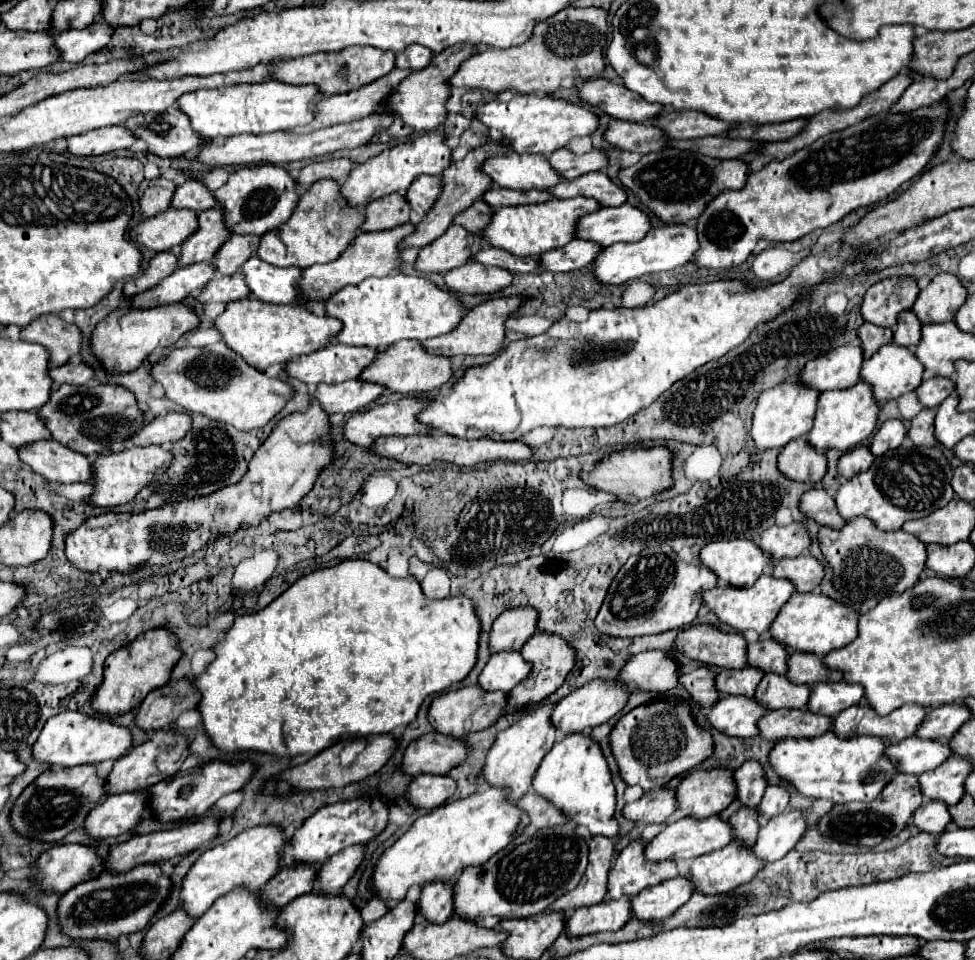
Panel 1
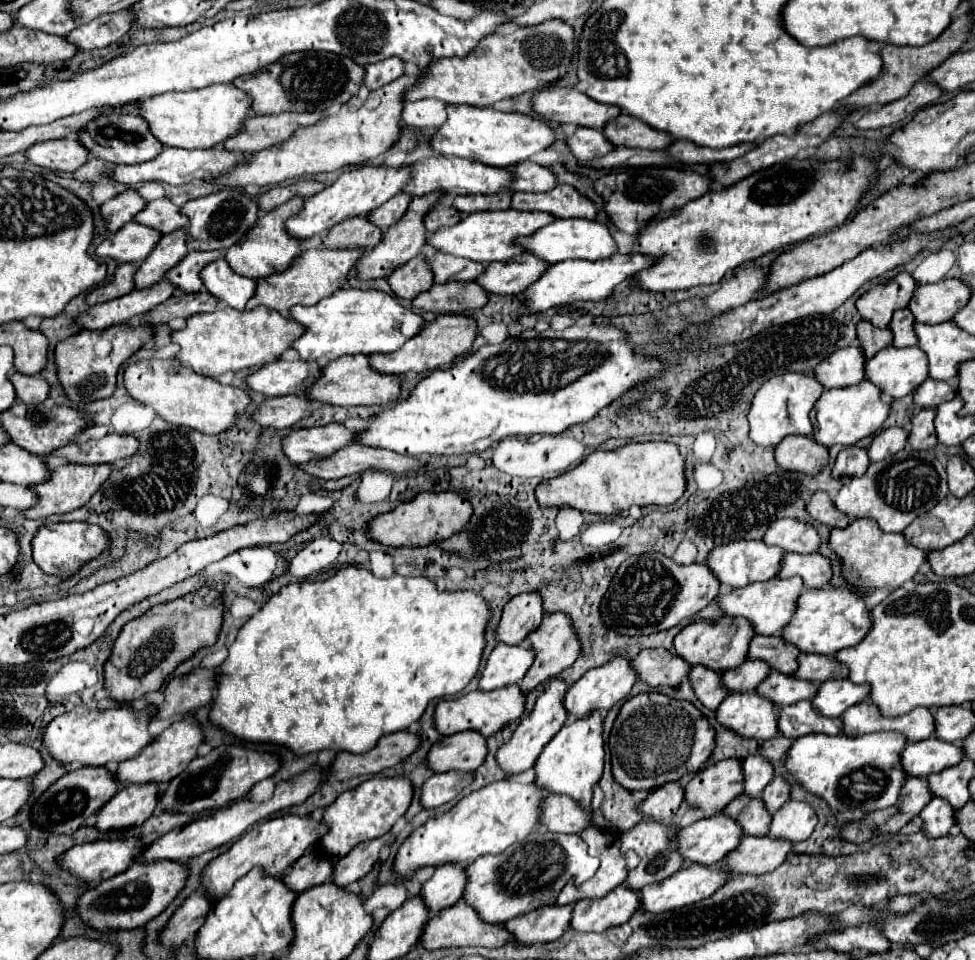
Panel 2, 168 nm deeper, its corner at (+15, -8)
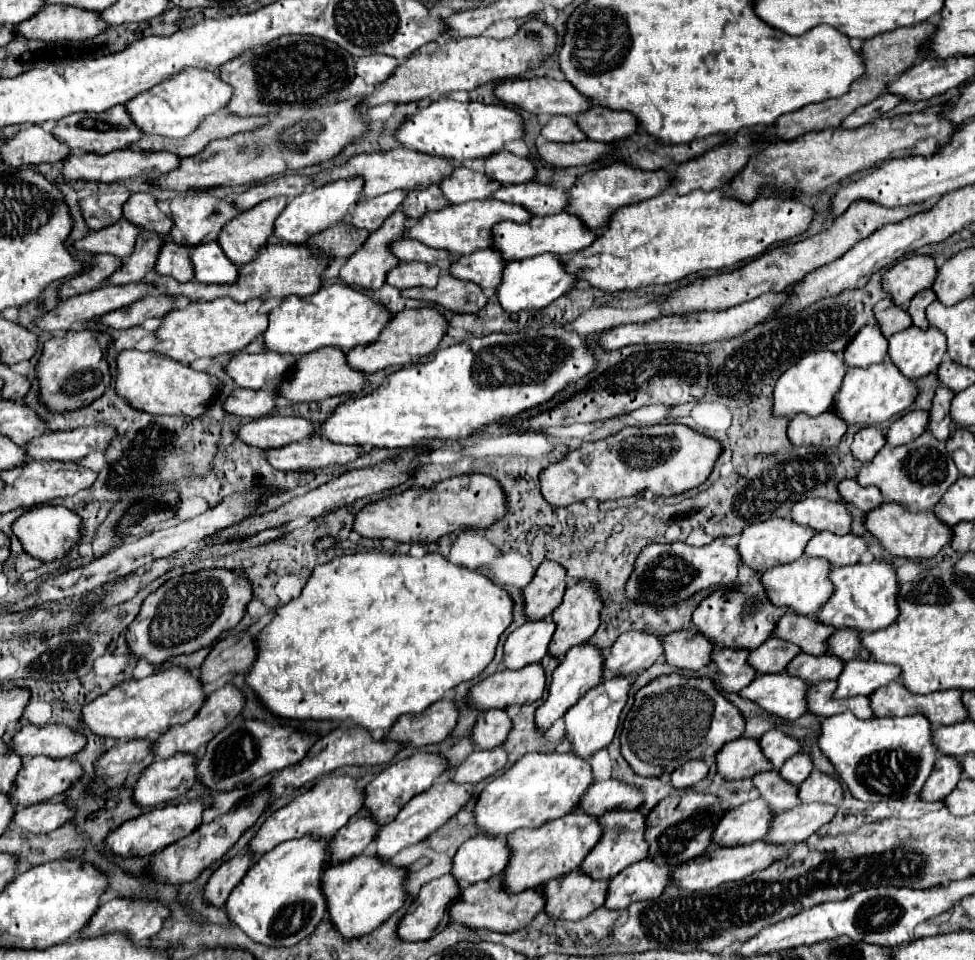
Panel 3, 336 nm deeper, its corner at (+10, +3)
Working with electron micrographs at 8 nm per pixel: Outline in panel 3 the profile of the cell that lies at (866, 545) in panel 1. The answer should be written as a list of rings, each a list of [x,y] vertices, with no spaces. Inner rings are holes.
[[[884,503],[882,507],[866,513],[866,527],[872,535],[876,535],[884,549],[890,555],[908,557],[908,559],[928,559],[938,555],[938,551],[952,541],[954,531],[950,525],[942,523],[932,511],[908,511],[900,503]]]

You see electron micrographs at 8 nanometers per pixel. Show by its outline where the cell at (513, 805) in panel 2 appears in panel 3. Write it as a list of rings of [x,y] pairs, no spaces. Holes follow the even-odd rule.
[[[530,753],[488,783],[474,805],[478,833],[510,835],[522,827],[538,827],[578,809],[586,789],[592,785],[590,763],[574,753]]]

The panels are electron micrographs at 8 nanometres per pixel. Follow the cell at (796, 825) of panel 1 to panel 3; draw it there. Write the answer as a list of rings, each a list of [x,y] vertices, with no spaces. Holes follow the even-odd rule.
[[[818,769],[810,773],[810,777],[800,785],[798,797],[804,803],[840,803],[842,801],[842,785],[832,775],[826,775]]]

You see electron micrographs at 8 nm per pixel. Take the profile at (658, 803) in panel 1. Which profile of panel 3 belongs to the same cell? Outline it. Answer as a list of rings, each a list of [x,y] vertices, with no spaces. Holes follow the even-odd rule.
[[[690,759],[672,773],[672,785],[676,789],[688,789],[708,775],[708,763],[704,759]]]

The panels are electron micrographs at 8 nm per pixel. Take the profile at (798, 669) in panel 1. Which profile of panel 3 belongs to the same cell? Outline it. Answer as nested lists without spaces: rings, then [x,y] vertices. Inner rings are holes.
[[[838,629],[828,643],[828,653],[840,657],[842,661],[850,661],[850,659],[864,659],[868,655],[868,651],[862,647],[860,643],[860,631],[858,629]]]

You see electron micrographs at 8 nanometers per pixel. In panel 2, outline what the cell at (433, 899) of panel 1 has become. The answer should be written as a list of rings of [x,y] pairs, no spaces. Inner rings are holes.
[[[439,866],[435,874],[423,882],[421,898],[429,912],[437,914],[449,906],[453,906],[465,888],[465,866]]]

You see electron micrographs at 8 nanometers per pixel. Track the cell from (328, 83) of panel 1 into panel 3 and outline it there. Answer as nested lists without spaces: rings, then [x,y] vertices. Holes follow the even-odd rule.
[[[284,35],[272,43],[248,49],[240,57],[230,59],[218,69],[218,77],[232,87],[232,99],[228,103],[228,111],[232,115],[240,115],[240,117],[280,115],[290,109],[328,105],[330,95],[344,91],[354,79],[354,59],[350,53],[340,49],[336,43],[330,43],[318,37],[310,37],[310,35]]]

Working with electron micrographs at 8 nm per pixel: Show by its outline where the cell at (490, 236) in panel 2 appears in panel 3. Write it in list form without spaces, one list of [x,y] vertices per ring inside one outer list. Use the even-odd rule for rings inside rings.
[[[496,199],[466,201],[462,205],[448,205],[440,211],[430,211],[430,213],[422,215],[416,223],[412,223],[410,227],[404,229],[404,237],[416,239],[434,249],[450,251],[452,255],[460,257],[460,255],[468,255],[468,253],[474,253],[480,249],[488,249],[490,239],[492,239],[492,227],[496,223],[500,223],[500,221],[526,223],[530,217],[532,215],[528,211],[524,211],[522,207],[518,207],[514,203],[502,203]]]

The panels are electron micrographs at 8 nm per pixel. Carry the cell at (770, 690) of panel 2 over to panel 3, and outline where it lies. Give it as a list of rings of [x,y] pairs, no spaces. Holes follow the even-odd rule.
[[[800,653],[790,667],[786,669],[788,675],[798,675],[804,681],[808,681],[810,685],[816,685],[820,681],[826,679],[838,679],[838,675],[842,673],[844,661],[838,659],[836,655],[808,655],[808,653]]]

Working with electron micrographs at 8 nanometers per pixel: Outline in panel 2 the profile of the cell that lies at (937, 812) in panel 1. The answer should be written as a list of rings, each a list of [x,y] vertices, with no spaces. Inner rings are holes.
[[[933,798],[919,814],[921,818],[921,832],[927,838],[941,838],[941,834],[947,834],[953,822],[955,810],[945,802],[943,798]]]

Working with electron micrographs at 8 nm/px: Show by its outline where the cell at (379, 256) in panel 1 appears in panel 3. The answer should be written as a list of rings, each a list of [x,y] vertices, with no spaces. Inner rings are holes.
[[[266,243],[264,247],[260,247],[258,255],[250,263],[238,267],[236,283],[230,283],[230,285],[228,283],[204,285],[198,281],[180,283],[176,279],[160,275],[152,281],[152,285],[154,285],[154,289],[160,289],[164,285],[166,295],[176,297],[176,299],[188,299],[188,301],[212,301],[216,297],[230,297],[238,303],[246,303],[248,299],[270,299],[270,297],[284,299],[288,295],[306,297],[322,287],[320,273],[326,267],[328,267],[326,263],[318,263],[318,259],[310,259],[310,251],[306,251],[306,245],[288,247],[288,243]]]

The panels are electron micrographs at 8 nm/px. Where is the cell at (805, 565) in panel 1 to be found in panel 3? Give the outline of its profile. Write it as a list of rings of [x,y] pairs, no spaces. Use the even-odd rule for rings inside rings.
[[[820,531],[808,543],[806,553],[812,557],[830,559],[834,567],[854,565],[860,557],[868,551],[868,541],[854,533],[848,535],[834,535],[832,531]]]

